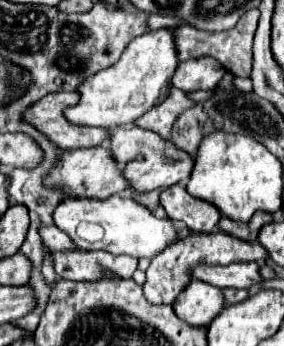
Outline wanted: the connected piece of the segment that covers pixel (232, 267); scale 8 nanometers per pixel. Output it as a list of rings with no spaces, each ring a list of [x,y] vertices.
[[[257,262],[227,264],[227,266],[199,266],[193,270],[193,278],[209,282],[217,288],[245,288],[259,284],[263,278],[259,274]]]

